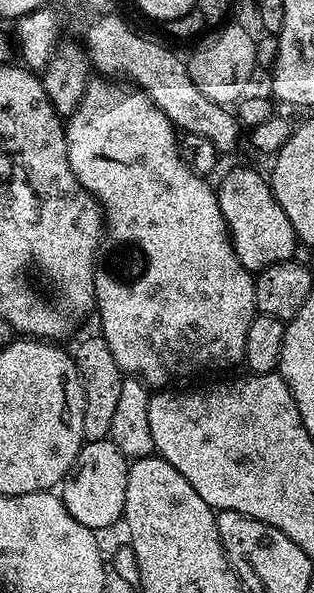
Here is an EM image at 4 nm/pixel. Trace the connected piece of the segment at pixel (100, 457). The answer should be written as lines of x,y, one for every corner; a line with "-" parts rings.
110,437
92,443
84,442
61,484
61,498
73,521
81,521
81,525
96,533
102,533
115,522
118,524
125,509
128,466
127,456
117,449

